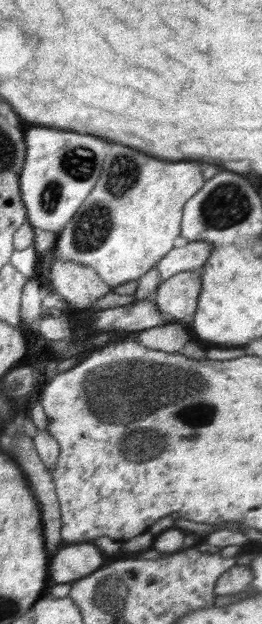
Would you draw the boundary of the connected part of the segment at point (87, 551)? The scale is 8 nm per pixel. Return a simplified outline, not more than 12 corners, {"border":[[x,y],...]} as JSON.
{"border":[[95,543],[64,544],[50,557],[55,583],[73,583],[106,565]]}

